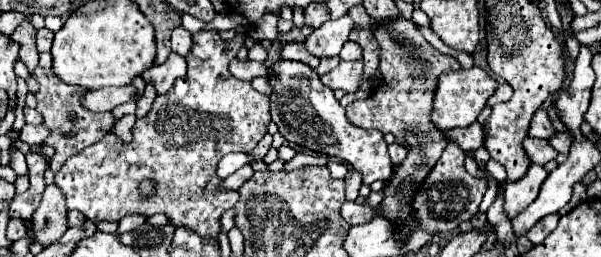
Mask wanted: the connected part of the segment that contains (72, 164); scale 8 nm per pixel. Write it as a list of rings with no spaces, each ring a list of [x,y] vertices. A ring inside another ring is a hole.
[[[200,31],[194,33],[194,47],[186,55],[188,71],[186,77],[174,83],[170,93],[156,97],[152,109],[146,117],[138,119],[132,135],[134,141],[122,143],[114,137],[114,133],[106,133],[98,143],[86,147],[78,155],[66,159],[66,163],[56,173],[54,183],[64,191],[68,209],[80,211],[84,217],[92,221],[120,221],[132,213],[164,213],[172,219],[172,225],[186,225],[194,229],[202,237],[218,237],[220,233],[220,215],[226,209],[232,209],[238,201],[238,193],[234,191],[218,191],[220,179],[216,177],[218,161],[232,151],[252,151],[258,141],[266,135],[270,125],[270,101],[268,95],[258,93],[248,81],[240,81],[230,75],[228,63],[236,57],[238,49],[244,45],[246,33],[238,33],[230,41],[222,41],[216,31]],[[142,181],[154,181],[158,191],[150,197],[144,197],[138,189]]]

